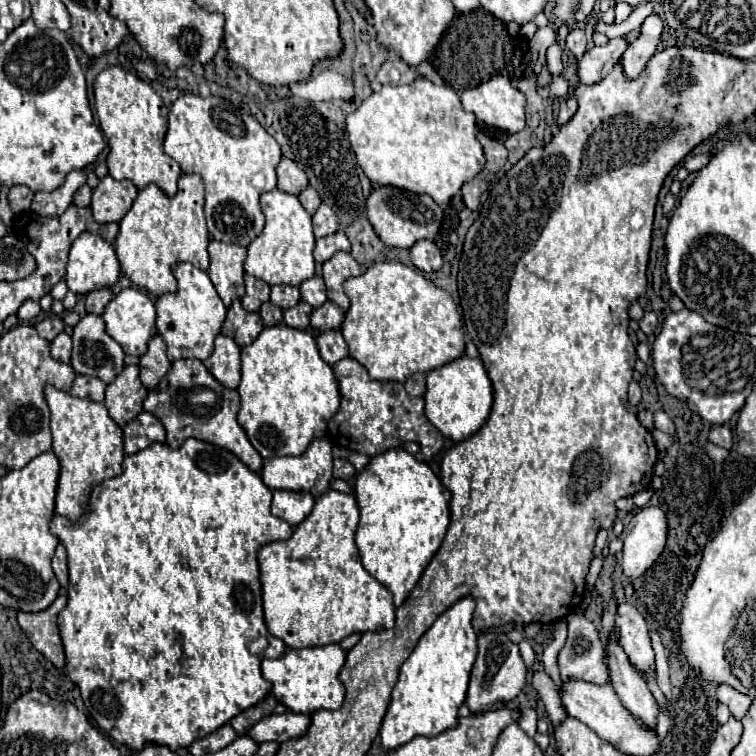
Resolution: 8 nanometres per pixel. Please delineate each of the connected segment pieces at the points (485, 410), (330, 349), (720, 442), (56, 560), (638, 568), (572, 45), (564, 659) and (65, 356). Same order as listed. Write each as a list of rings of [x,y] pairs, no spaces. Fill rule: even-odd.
[[[460,356],[426,374],[426,418],[454,442],[466,440],[486,422],[492,406],[492,384],[480,358]]]
[[[324,330],[316,334],[316,346],[324,362],[334,366],[338,360],[348,356],[348,346],[340,330]]]
[[[714,426],[708,434],[708,440],[716,446],[722,446],[722,448],[730,448],[732,446],[732,432],[730,432],[730,426]]]
[[[58,544],[58,548],[56,548],[56,554],[52,558],[52,568],[54,568],[54,574],[60,582],[60,586],[66,588],[68,586],[68,564],[66,564],[66,550],[62,544]]]
[[[644,506],[624,528],[622,572],[634,582],[660,556],[666,544],[666,514],[656,506]]]
[[[580,28],[572,30],[568,34],[568,38],[566,38],[566,48],[572,52],[572,56],[576,60],[582,60],[584,52],[586,52],[586,36],[584,36],[584,30],[580,30]]]
[[[572,612],[568,618],[568,638],[558,654],[562,680],[578,678],[592,684],[608,682],[604,664],[604,644],[596,626],[582,614]]]
[[[62,332],[50,342],[50,354],[58,362],[70,362],[70,350],[72,350],[72,338]]]

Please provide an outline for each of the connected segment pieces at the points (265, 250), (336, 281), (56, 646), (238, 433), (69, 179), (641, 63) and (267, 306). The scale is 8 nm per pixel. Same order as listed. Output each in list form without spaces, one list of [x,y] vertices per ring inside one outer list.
[[[278,188],[264,192],[260,196],[260,206],[266,216],[264,230],[252,244],[248,246],[248,258],[244,262],[244,270],[266,284],[292,284],[298,286],[302,280],[314,276],[314,234],[310,214],[302,208],[298,196],[280,192]]]
[[[336,252],[330,260],[324,262],[322,266],[322,278],[326,282],[326,290],[328,290],[328,298],[332,302],[336,302],[342,310],[348,310],[350,302],[348,296],[344,294],[344,280],[350,276],[360,276],[364,272],[364,268],[348,254],[348,252]]]
[[[60,592],[58,598],[40,612],[18,612],[18,624],[28,634],[32,646],[42,652],[56,668],[64,668],[64,644],[58,630],[58,612],[66,606],[66,592]]]
[[[184,358],[170,364],[170,370],[160,384],[148,390],[144,398],[144,410],[152,412],[166,428],[166,442],[172,448],[180,448],[186,438],[198,438],[220,448],[234,452],[250,470],[260,472],[262,456],[248,442],[246,432],[236,422],[240,396],[236,390],[222,386],[206,366],[196,358]]]
[[[74,170],[66,176],[66,182],[52,192],[36,192],[32,200],[32,210],[38,216],[60,216],[70,204],[74,192],[86,182],[86,174],[82,170]]]
[[[650,14],[644,20],[640,36],[626,48],[626,52],[620,58],[620,64],[624,68],[624,76],[628,80],[634,80],[636,76],[640,76],[640,72],[646,68],[648,60],[654,56],[662,28],[664,28],[664,22],[656,14]]]
[[[264,302],[264,304],[260,306],[260,316],[262,316],[264,326],[280,324],[280,322],[282,322],[282,308],[274,306],[272,302]]]

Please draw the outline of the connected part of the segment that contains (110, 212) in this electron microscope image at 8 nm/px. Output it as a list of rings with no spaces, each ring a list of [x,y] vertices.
[[[104,176],[92,192],[92,216],[98,224],[120,222],[122,216],[132,208],[138,188],[130,180],[114,180]]]

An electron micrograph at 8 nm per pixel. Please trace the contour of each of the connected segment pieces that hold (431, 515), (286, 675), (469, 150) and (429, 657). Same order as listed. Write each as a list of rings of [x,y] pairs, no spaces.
[[[400,446],[370,458],[366,468],[358,472],[354,490],[360,508],[360,524],[356,530],[360,560],[364,568],[392,592],[398,608],[410,596],[424,566],[444,540],[452,496],[426,462],[416,460]]]
[[[338,644],[292,650],[288,648],[280,658],[264,658],[262,674],[272,684],[272,694],[280,704],[292,712],[312,714],[316,710],[340,708],[344,702],[344,684],[340,682],[340,670],[344,668],[346,652]]]
[[[416,78],[406,86],[386,84],[382,90],[370,94],[356,112],[346,116],[346,132],[360,168],[374,184],[430,194],[436,204],[446,204],[460,192],[464,182],[472,180],[484,168],[484,152],[476,140],[474,114],[462,108],[458,94],[450,86],[436,86],[426,78]]]
[[[470,596],[458,600],[432,624],[402,664],[400,680],[392,690],[392,700],[380,728],[382,750],[394,750],[414,736],[438,736],[448,728],[456,728],[458,710],[466,700],[468,676],[476,660],[478,636],[470,624],[472,612],[474,600]]]

